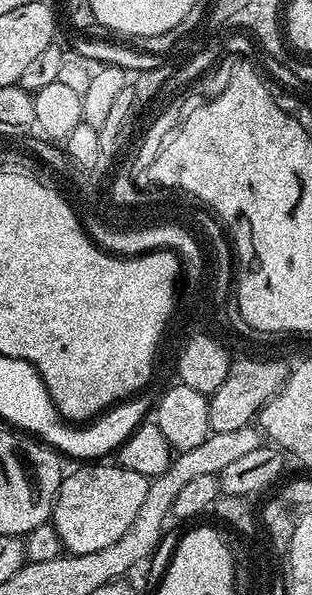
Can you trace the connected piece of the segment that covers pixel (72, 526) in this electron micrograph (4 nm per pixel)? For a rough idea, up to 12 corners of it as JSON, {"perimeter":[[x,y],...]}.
{"perimeter":[[88,463],[52,506],[65,550],[97,553],[134,523],[149,478]]}

